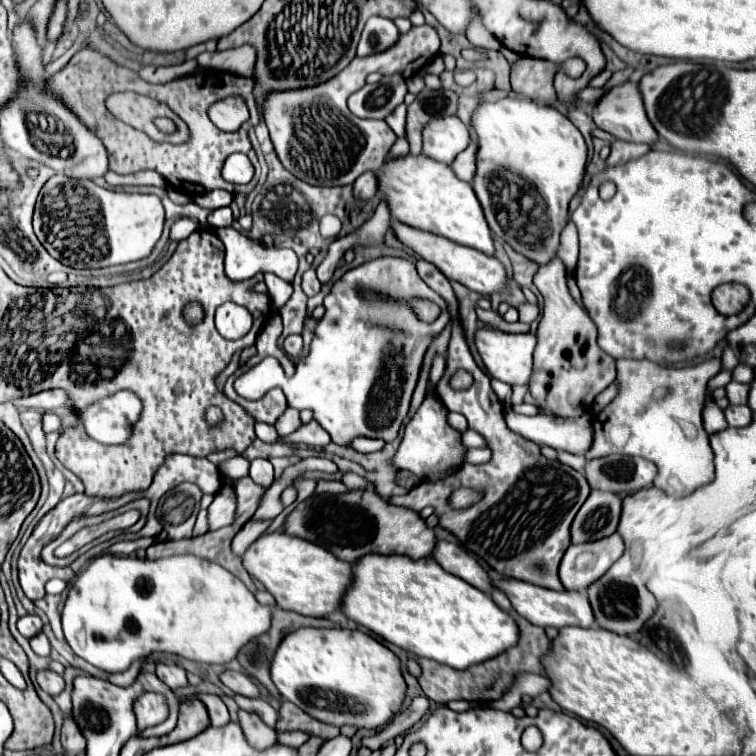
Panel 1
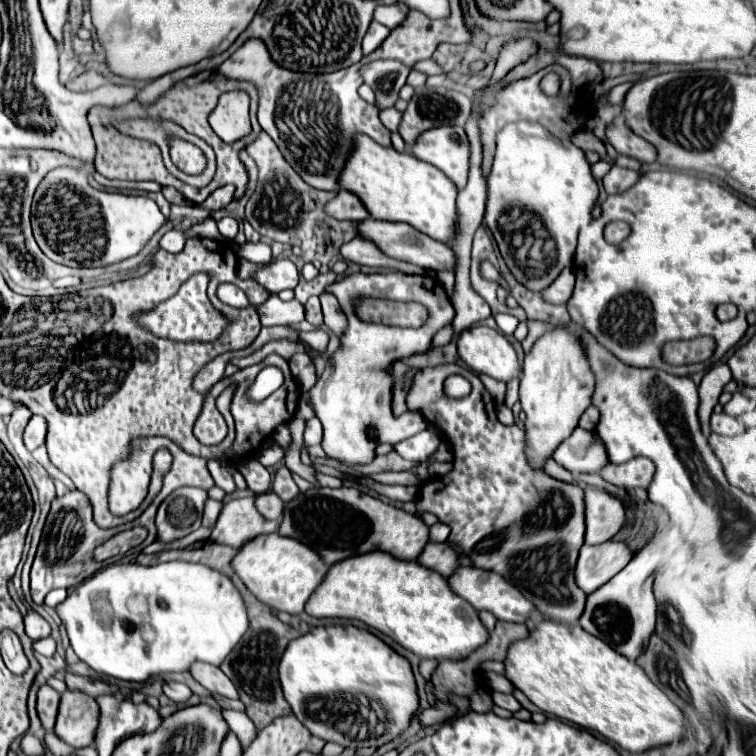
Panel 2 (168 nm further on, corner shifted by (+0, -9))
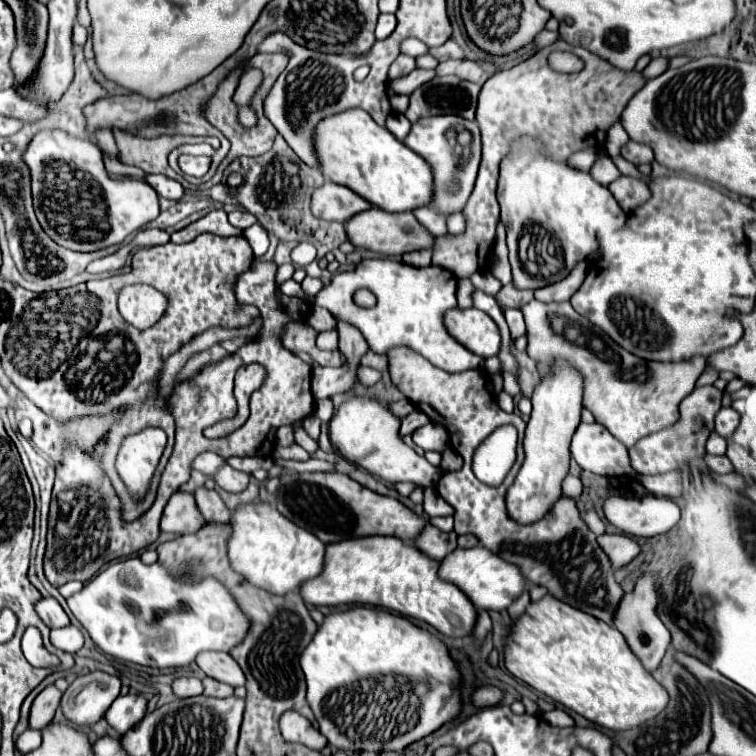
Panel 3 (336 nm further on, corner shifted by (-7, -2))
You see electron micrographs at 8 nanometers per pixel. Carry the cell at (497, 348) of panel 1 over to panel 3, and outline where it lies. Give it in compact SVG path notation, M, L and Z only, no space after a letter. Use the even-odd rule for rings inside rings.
M455 307L443 315L443 323L447 331L469 351L485 359L495 357L499 353L499 345L501 345L499 329L487 313L475 307L471 309Z

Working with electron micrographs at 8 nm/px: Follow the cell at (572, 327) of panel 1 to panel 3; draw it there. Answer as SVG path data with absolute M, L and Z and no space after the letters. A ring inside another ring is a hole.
M559 361L557 367L549 371L549 377L537 385L531 397L533 413L525 431L525 463L507 489L507 515L515 523L531 525L541 521L553 509L555 501L561 499L561 483L569 473L569 443L581 421L581 399L581 375L565 361Z

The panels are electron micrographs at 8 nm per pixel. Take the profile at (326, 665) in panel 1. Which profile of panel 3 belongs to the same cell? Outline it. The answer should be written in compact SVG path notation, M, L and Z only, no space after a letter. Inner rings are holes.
M353 607L327 615L301 655L301 669L307 679L307 701L319 721L321 733L333 747L343 751L403 751L407 745L453 721L463 707L459 689L463 677L447 645L435 633L387 609Z

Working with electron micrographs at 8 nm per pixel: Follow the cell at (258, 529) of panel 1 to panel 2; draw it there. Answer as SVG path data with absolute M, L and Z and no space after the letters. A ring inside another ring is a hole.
M240 498L226 502L222 506L222 512L218 516L218 522L209 540L240 550L248 540L276 532L278 526L280 522L266 520L264 516L258 514L254 506L254 498Z

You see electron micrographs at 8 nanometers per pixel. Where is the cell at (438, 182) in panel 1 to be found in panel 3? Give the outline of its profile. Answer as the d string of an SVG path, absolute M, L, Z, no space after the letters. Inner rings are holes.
M347 109L329 115L315 127L313 149L319 171L327 181L345 185L371 205L387 211L413 211L431 203L431 169L411 149L407 149L395 135L377 125L363 109Z

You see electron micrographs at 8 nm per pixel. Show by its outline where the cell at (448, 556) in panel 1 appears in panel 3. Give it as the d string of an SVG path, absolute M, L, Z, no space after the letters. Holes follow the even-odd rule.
M427 523L427 527L423 527L423 531L415 537L413 545L427 557L441 561L445 555L449 555L457 547L457 533L455 531L443 533L435 529L431 523Z

